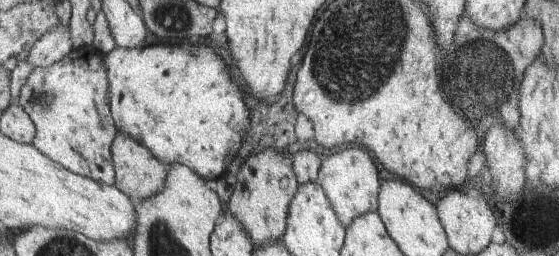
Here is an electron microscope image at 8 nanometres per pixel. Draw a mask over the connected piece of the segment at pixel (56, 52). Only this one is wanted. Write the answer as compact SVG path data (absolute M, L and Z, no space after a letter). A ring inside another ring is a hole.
M59 23L33 44L28 58L35 67L45 68L63 60L72 50L71 28Z

